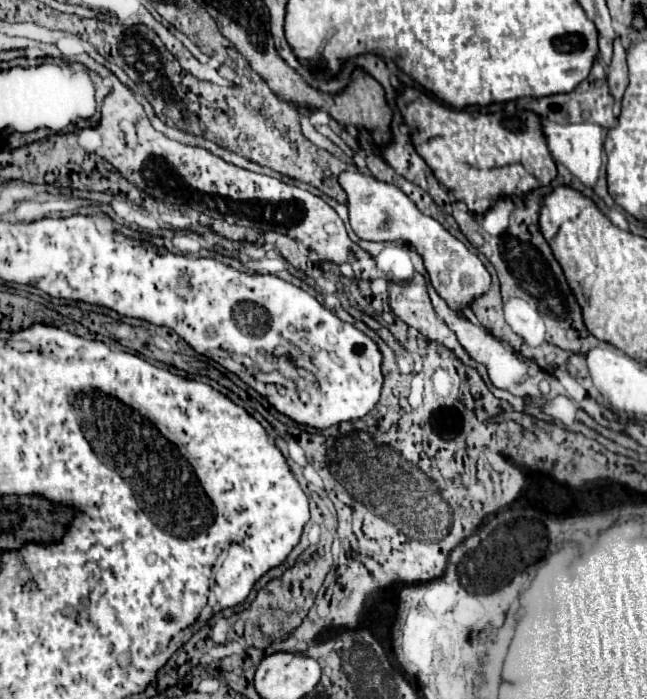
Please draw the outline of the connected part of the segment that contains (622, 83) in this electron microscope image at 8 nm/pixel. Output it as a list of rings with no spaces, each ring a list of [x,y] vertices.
[[[619,38],[615,40],[613,48],[615,48],[615,52],[613,52],[613,60],[611,60],[607,78],[609,78],[609,92],[619,102],[623,98],[627,84],[629,84],[627,82],[627,62],[625,62],[625,48],[621,46]]]

